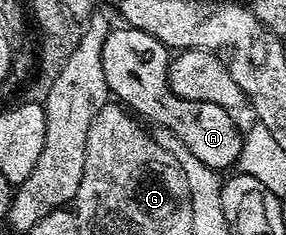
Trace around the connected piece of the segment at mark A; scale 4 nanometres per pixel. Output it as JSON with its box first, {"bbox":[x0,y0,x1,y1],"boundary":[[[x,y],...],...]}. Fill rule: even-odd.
{"bbox":[102,28,244,171],"boundary":[[[111,28],[102,48],[104,79],[111,94],[139,118],[155,121],[155,126],[172,131],[172,135],[176,135],[176,139],[180,139],[180,143],[184,143],[184,147],[188,147],[188,151],[192,151],[192,155],[209,169],[223,171],[229,165],[237,166],[244,133],[234,122],[235,114],[216,103],[186,101],[177,97],[169,87],[165,72],[160,71],[154,77],[154,61],[169,62],[171,50],[160,43],[160,39],[144,31],[121,28]]]}

